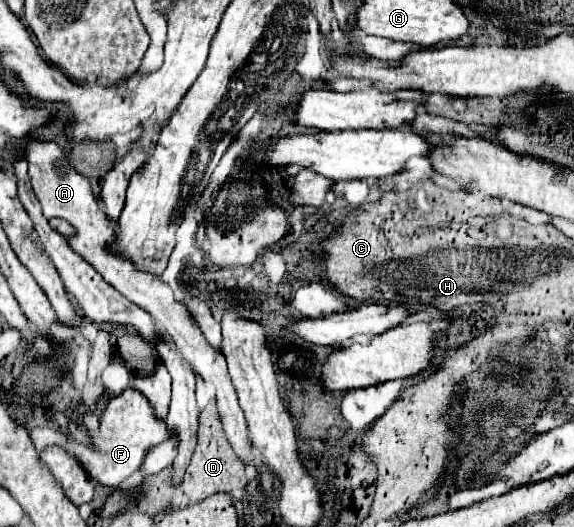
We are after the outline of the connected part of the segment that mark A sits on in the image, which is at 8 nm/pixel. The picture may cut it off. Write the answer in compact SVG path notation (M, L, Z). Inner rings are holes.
M29 141L27 143L27 161L29 161L29 177L31 177L31 185L33 191L39 199L39 203L43 205L43 213L47 219L51 217L59 217L65 219L73 225L75 233L73 237L69 237L69 245L75 253L79 253L109 285L113 285L121 295L125 295L129 301L133 301L135 305L143 307L151 317L153 323L157 323L157 329L163 333L167 333L173 341L173 347L191 363L191 367L209 383L215 385L217 391L217 407L219 407L219 415L223 421L223 429L225 435L231 443L231 447L235 449L235 453L245 459L249 465L255 465L259 469L259 477L261 477L261 489L265 493L271 493L273 489L273 475L269 471L269 467L265 467L261 461L253 461L251 459L251 441L249 441L249 433L247 433L247 423L245 417L241 413L239 401L237 401L237 393L233 389L231 377L227 373L227 363L225 357L219 349L213 349L207 341L205 335L201 333L201 329L197 329L197 323L189 317L189 309L185 309L185 305L181 305L181 301L175 299L173 291L159 279L153 277L151 273L141 273L139 269L133 269L133 265L129 261L123 261L111 247L115 245L115 237L117 237L117 229L111 221L105 219L105 213L99 209L91 185L89 181L79 175L67 161L65 153L61 147L57 147L55 143L39 143L39 141ZM55 163L61 163L65 167L65 173L57 173L55 171Z

